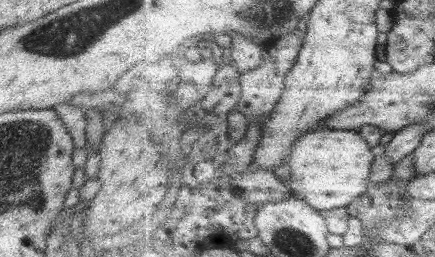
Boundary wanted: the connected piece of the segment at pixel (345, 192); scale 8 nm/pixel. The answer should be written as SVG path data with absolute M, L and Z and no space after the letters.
M323 128L310 131L298 140L285 165L291 169L289 184L295 189L296 197L324 211L348 208L357 199L364 197L370 188L376 160L377 156L370 143L366 142L359 131Z

